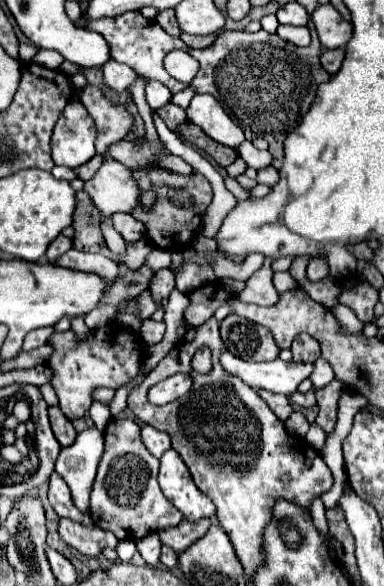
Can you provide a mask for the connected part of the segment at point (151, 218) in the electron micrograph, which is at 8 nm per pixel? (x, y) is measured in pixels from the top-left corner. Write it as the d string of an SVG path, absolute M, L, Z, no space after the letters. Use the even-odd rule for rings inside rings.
M144 167L136 169L134 177L140 193L154 191L156 201L150 209L146 209L138 199L136 209L130 211L132 217L144 223L146 237L156 247L168 249L168 251L182 251L190 243L194 231L200 229L202 215L212 201L212 187L208 179L202 177L200 173L192 173L192 177L180 177L180 173L164 173L164 169L144 169Z

